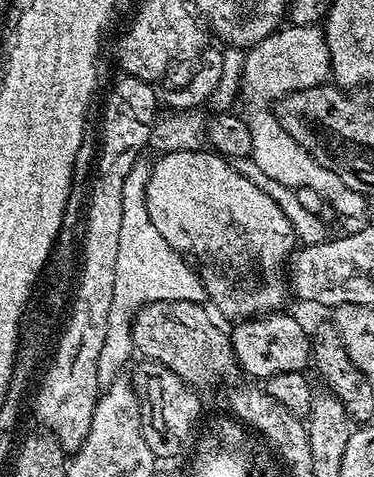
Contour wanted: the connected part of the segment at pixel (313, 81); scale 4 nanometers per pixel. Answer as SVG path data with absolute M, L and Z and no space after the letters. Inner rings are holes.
M289 24L244 53L242 89L248 93L269 93L272 99L276 99L285 93L297 93L299 89L325 84L331 68L332 60L323 28L320 25Z

